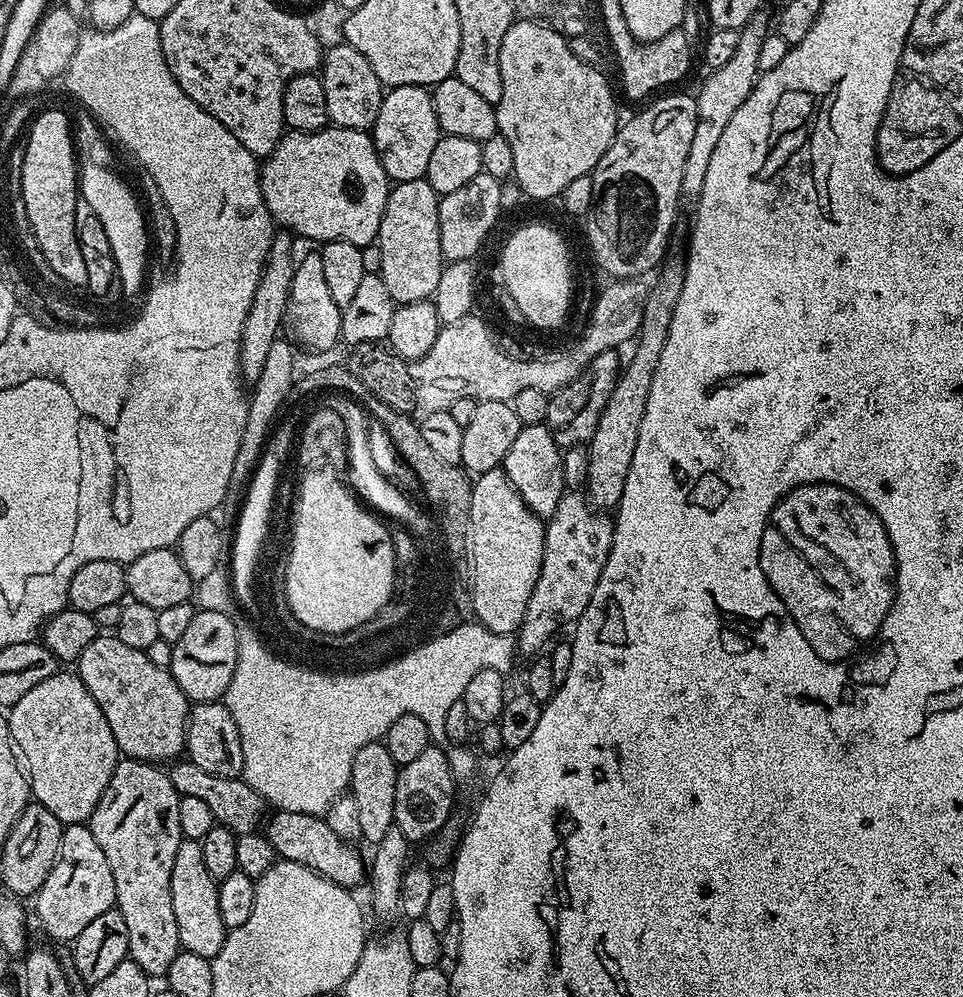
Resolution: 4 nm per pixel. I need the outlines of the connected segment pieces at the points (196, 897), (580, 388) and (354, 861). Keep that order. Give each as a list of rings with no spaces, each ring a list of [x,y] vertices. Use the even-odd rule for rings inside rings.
[[[181,839],[178,854],[174,854],[174,870],[170,874],[170,898],[174,902],[174,922],[178,922],[181,949],[211,960],[218,954],[218,950],[222,950],[226,929],[222,922],[222,914],[218,910],[218,882],[210,874],[210,870],[206,870],[206,862],[202,862],[200,841]]]
[[[616,350],[598,354],[598,358],[594,358],[588,363],[588,369],[578,379],[549,395],[546,423],[554,442],[561,450],[584,446],[591,440],[600,421],[602,410],[622,371],[622,356],[620,360],[620,354]]]
[[[277,811],[275,815],[267,817],[266,835],[280,860],[298,862],[302,866],[312,868],[319,876],[325,876],[330,882],[341,884],[349,890],[355,889],[354,886],[360,879],[365,879],[365,861],[360,861],[360,856],[352,849],[355,847],[351,843],[338,838],[338,834],[330,830],[327,819],[301,812]]]

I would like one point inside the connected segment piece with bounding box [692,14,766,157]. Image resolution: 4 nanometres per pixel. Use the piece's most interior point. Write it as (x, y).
(724, 91)

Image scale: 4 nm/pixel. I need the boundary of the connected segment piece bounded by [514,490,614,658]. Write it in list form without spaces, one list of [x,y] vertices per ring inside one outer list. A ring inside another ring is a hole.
[[[572,490],[560,499],[554,514],[547,517],[538,582],[530,594],[526,614],[514,636],[521,657],[535,657],[543,640],[550,639],[559,628],[566,627],[568,623],[569,627],[586,610],[598,586],[598,578],[606,566],[608,551],[612,549],[614,524],[609,517],[607,520],[604,516],[607,515],[593,511],[579,491]]]

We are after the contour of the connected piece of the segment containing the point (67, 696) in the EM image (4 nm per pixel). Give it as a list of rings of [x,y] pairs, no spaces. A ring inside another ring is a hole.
[[[60,670],[46,678],[46,682],[38,682],[34,690],[18,698],[7,718],[8,734],[26,765],[26,779],[35,803],[46,806],[46,810],[65,826],[85,823],[98,806],[100,795],[106,790],[122,753],[98,702],[94,702],[79,675],[72,673],[71,676],[68,670]]]

